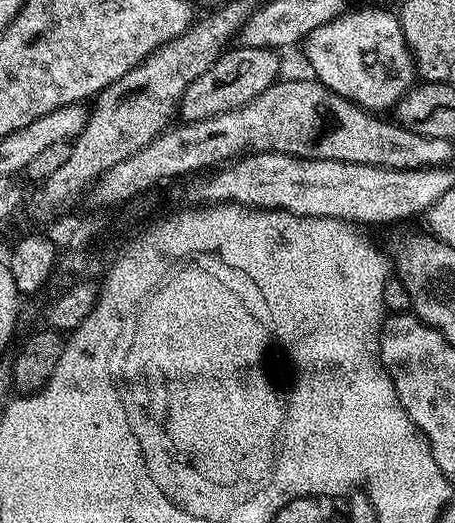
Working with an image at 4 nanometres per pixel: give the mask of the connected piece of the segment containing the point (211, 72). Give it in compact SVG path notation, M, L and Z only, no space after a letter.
M234 45L223 51L217 61L208 69L204 69L204 73L200 73L200 77L196 77L196 81L192 81L192 85L188 85L188 89L182 94L180 100L181 118L185 122L191 123L208 117L216 117L220 113L228 113L248 101L260 97L260 93L264 93L264 89L268 89L272 84L279 82L280 74L278 75L278 70L281 69L282 63L278 60L278 55L277 50L268 47L240 47Z

